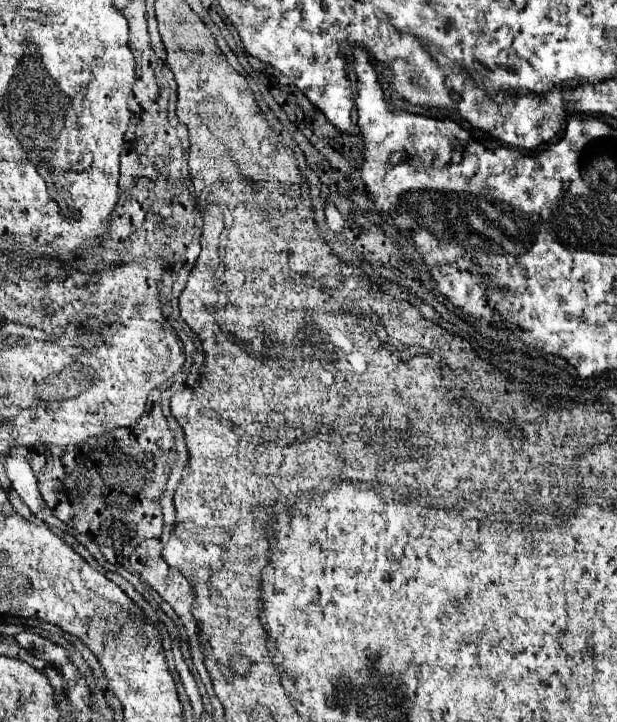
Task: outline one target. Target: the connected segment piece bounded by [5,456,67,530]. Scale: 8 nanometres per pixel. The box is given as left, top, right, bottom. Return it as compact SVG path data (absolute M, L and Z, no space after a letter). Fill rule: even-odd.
M7 458L5 462L5 470L7 470L7 476L15 488L15 492L21 496L21 500L29 506L29 510L41 518L45 524L49 524L51 528L61 528L61 530L67 530L67 526L53 516L53 512L45 506L41 494L39 494L39 488L37 488L37 478L31 470L31 464L25 460L25 458Z

